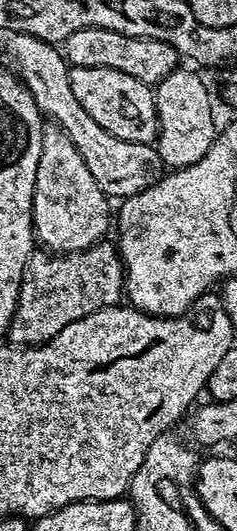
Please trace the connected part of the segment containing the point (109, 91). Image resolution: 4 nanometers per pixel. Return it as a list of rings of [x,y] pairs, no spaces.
[[[106,67],[69,68],[68,74],[70,75],[70,91],[74,91],[74,99],[78,99],[82,107],[86,107],[86,115],[90,115],[90,119],[94,119],[98,127],[130,143],[152,145],[155,142],[158,126],[156,124],[156,94],[153,86],[134,79],[134,75],[126,75],[122,71],[110,71]]]

